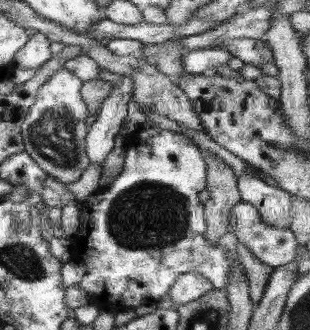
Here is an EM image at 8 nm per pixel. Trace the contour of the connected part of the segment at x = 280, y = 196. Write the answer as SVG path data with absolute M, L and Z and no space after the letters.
M246 172L241 176L237 176L237 188L240 191L241 200L258 209L262 221L274 227L280 227L280 229L286 229L286 227L290 229L290 221L292 221L292 195L290 193L270 186L262 178L259 178L258 172Z

